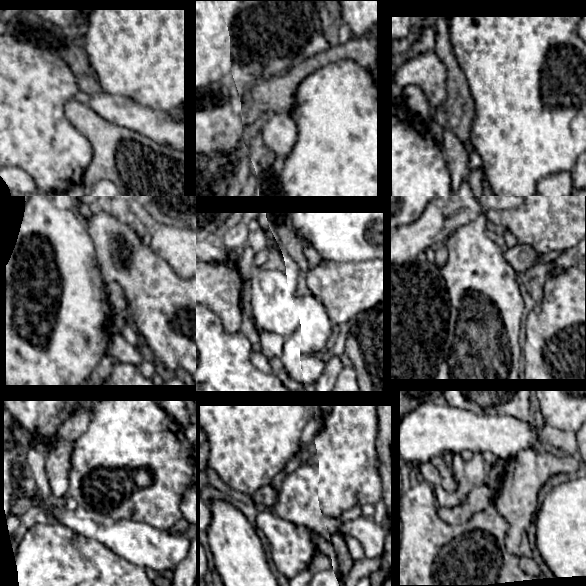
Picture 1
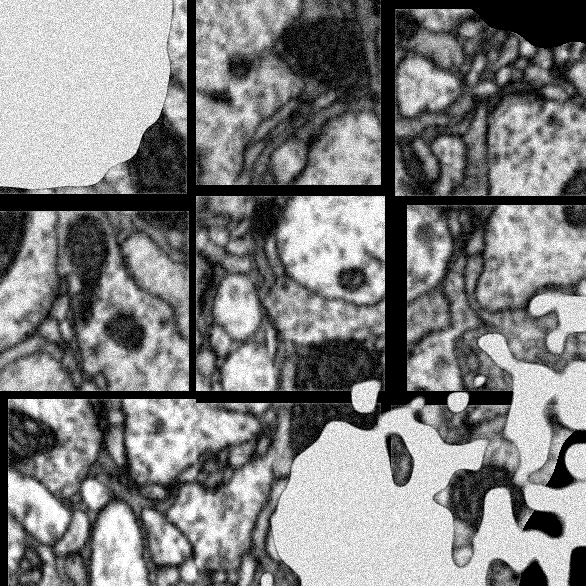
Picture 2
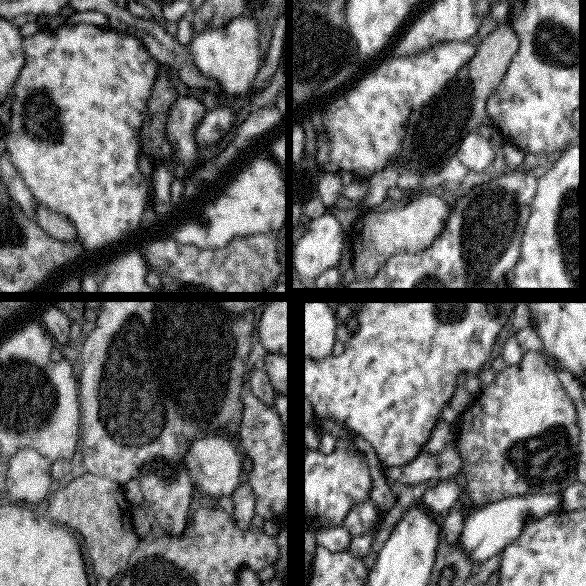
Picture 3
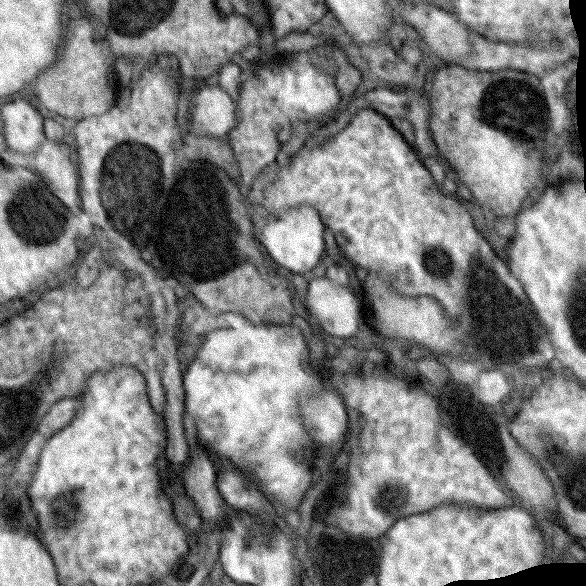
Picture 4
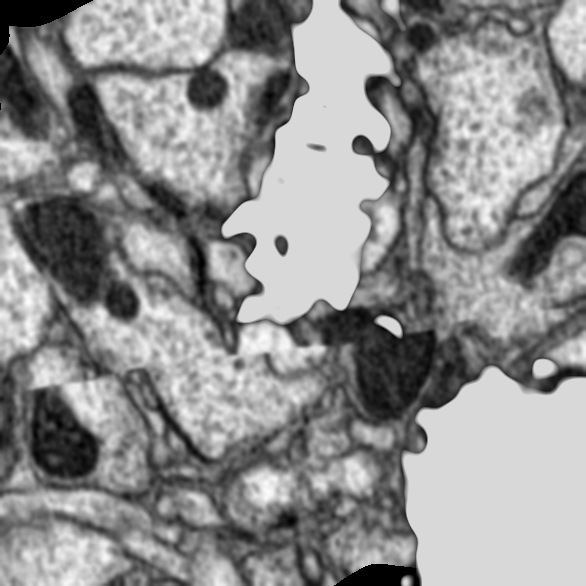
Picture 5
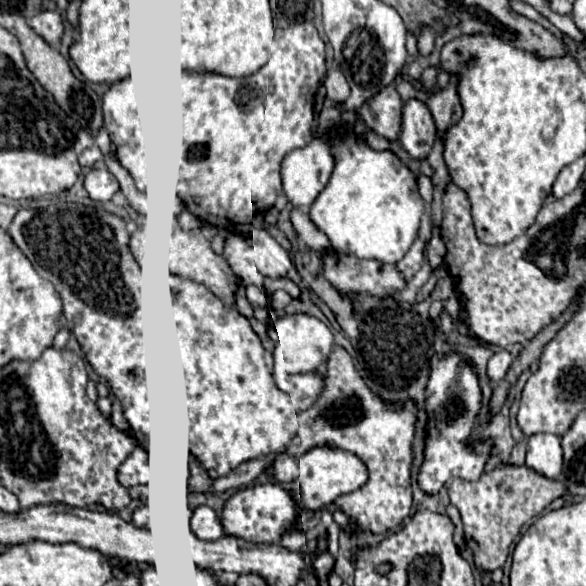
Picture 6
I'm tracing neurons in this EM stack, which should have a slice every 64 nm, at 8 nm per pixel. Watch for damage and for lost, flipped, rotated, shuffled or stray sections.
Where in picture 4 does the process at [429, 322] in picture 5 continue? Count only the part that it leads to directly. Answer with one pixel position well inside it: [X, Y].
[134, 289]

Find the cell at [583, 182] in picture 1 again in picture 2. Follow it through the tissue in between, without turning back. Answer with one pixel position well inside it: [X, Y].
[585, 290]

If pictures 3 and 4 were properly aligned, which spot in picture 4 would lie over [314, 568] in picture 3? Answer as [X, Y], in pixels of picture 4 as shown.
[273, 16]

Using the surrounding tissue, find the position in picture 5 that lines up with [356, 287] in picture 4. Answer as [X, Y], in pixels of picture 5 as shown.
[205, 288]

